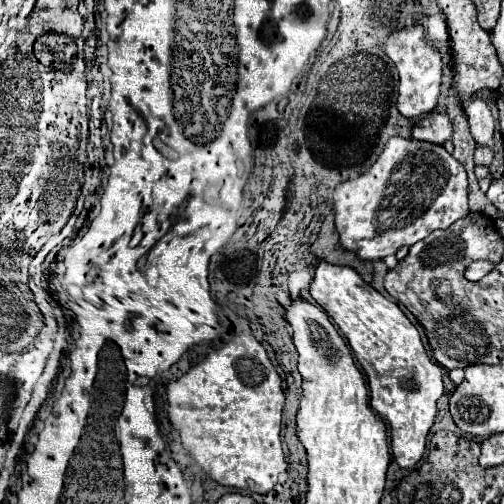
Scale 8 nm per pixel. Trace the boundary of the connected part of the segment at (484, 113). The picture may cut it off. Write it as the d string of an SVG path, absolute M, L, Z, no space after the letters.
M481 98L471 100L465 114L469 118L469 126L471 126L471 134L473 134L475 142L483 144L483 146L493 146L495 120L493 120L493 114L491 114L487 102Z

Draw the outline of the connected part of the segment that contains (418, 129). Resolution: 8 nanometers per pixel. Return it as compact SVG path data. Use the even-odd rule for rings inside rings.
M427 114L423 116L415 126L413 126L413 132L411 132L411 138L413 140L425 140L425 142L431 142L431 144L443 144L445 140L449 140L453 134L453 128L451 128L451 122L445 114Z

